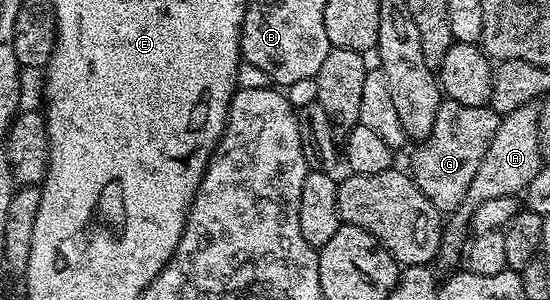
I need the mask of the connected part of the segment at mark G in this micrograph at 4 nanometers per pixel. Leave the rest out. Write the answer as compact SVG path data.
M450 99L439 105L431 133L414 146L417 148L413 151L411 170L414 185L437 211L452 213L464 203L467 189L471 189L471 181L479 170L479 161L483 161L483 153L487 153L487 145L491 145L491 137L495 137L500 120L501 116L488 105L459 105L459 101Z

